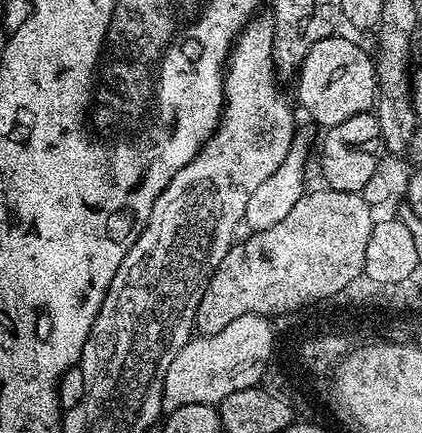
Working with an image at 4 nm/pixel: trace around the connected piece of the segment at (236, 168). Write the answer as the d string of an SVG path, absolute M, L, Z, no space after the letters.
M250 17L249 23L233 43L226 65L225 105L214 134L156 198L147 225L139 240L128 247L124 262L112 278L104 302L93 318L77 365L83 376L83 391L87 394L148 393L148 382L153 374L160 371L160 365L165 361L173 359L192 335L196 306L202 298L207 278L206 270L199 263L207 260L208 269L214 270L222 262L223 256L234 243L233 234L253 196L275 172L281 170L283 160L290 151L297 127L293 110L277 84L279 80L273 63L273 19L261 17Z

